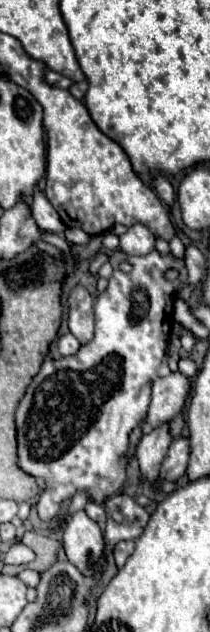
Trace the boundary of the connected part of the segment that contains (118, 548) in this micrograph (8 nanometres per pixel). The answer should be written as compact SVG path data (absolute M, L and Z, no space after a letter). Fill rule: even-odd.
M123 540L123 542L117 542L117 544L115 544L113 556L115 556L117 568L121 568L121 566L125 564L125 560L133 554L133 550L135 550L135 542L133 542L133 540Z

